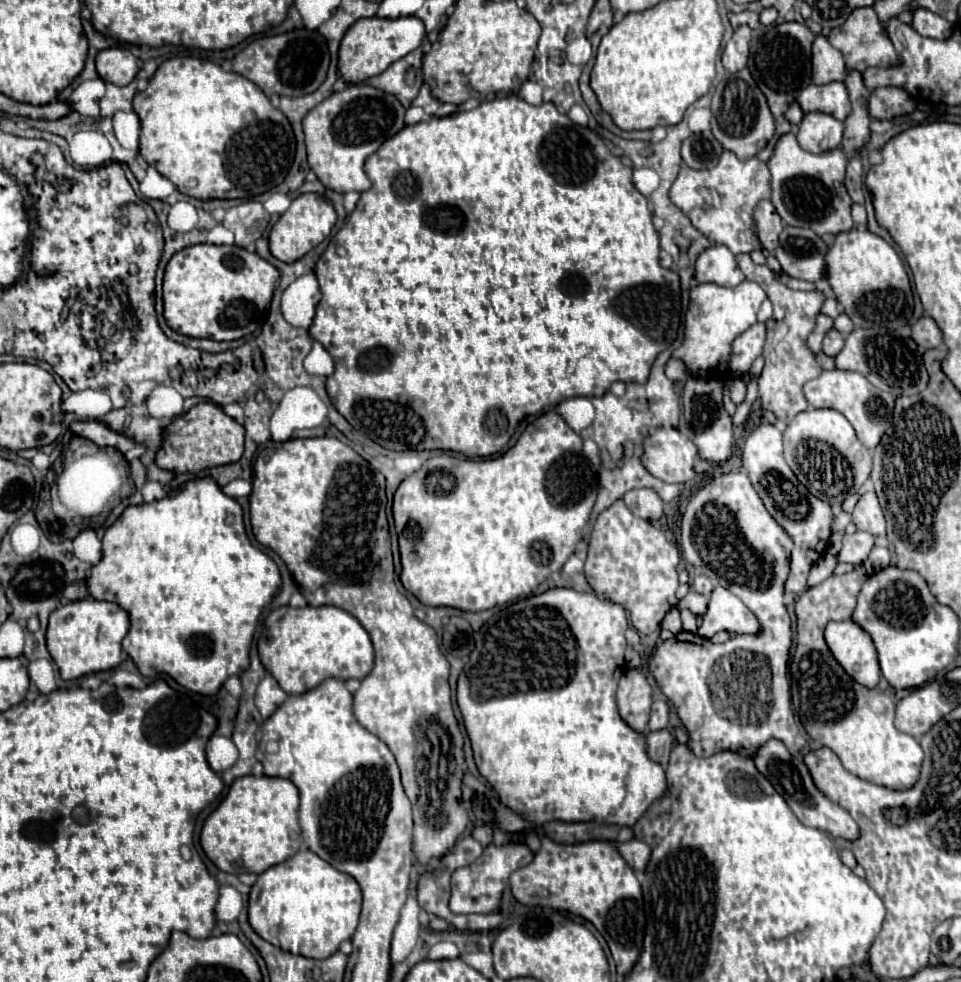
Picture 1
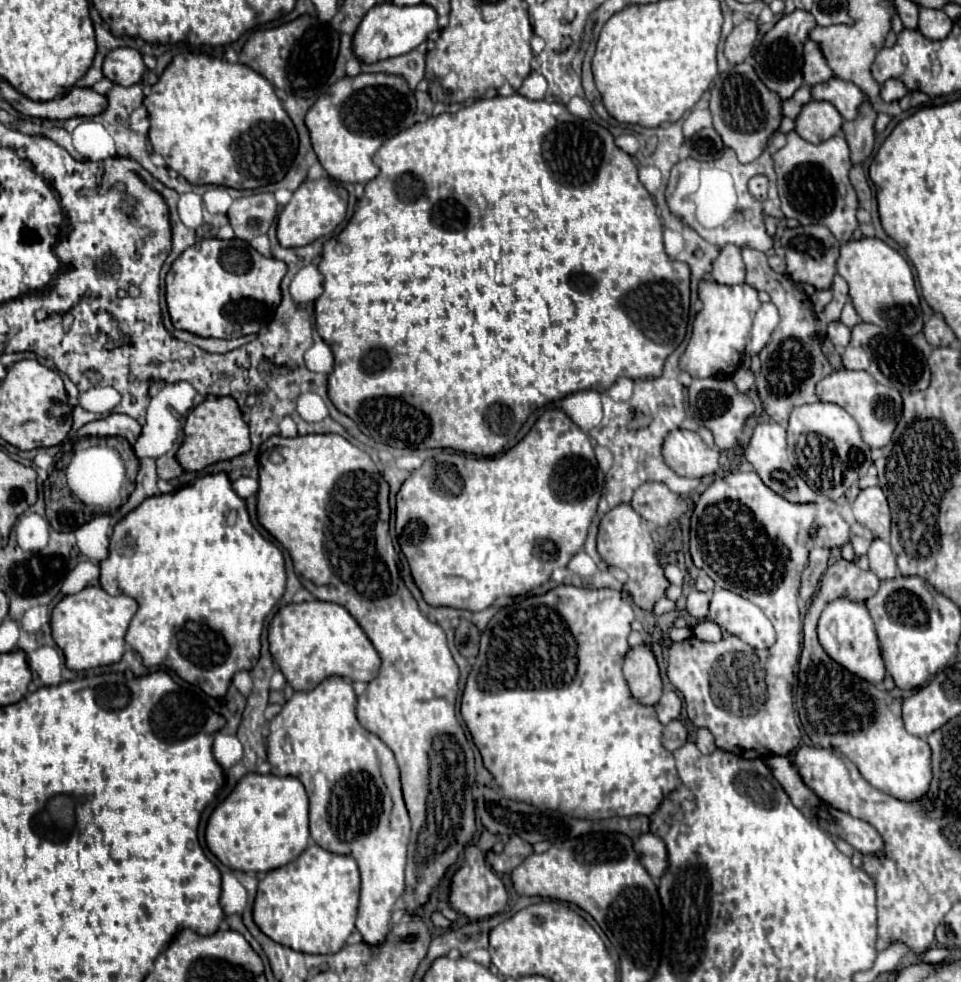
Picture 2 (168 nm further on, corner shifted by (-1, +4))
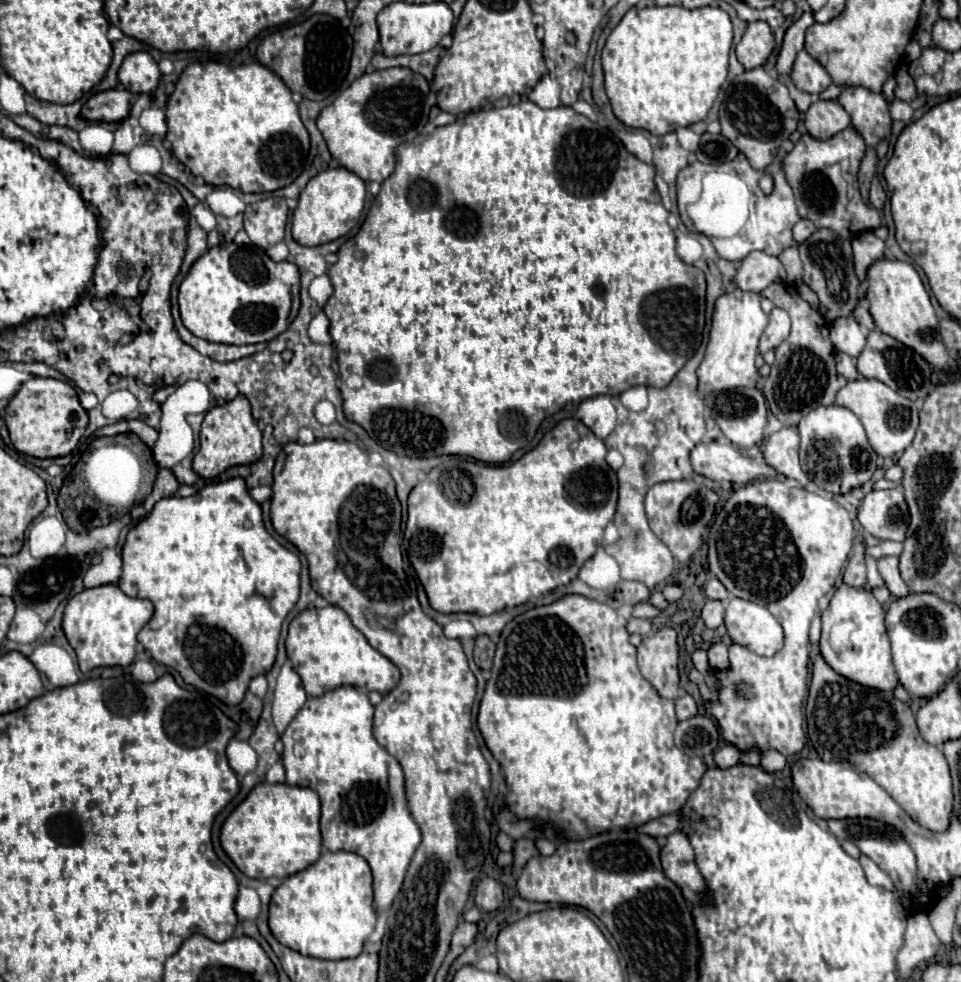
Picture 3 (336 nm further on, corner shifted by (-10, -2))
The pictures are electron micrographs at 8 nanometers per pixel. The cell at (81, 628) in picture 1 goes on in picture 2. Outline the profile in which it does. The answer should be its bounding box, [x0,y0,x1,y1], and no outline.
[51,586,137,670]

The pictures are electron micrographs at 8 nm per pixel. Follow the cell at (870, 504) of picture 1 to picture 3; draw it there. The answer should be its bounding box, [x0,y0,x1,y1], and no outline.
[858,490,908,542]

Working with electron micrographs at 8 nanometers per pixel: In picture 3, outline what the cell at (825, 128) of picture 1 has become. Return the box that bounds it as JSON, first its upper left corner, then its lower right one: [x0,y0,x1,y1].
[804,100,850,140]

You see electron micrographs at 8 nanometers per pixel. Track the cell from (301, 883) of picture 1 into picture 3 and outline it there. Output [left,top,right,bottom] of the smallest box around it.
[270,852,378,960]

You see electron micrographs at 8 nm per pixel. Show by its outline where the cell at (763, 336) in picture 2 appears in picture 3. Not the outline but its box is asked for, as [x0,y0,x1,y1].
[760,308,790,354]

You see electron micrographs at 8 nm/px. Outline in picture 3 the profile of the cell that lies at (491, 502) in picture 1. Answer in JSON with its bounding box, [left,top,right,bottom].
[404,418,618,614]

